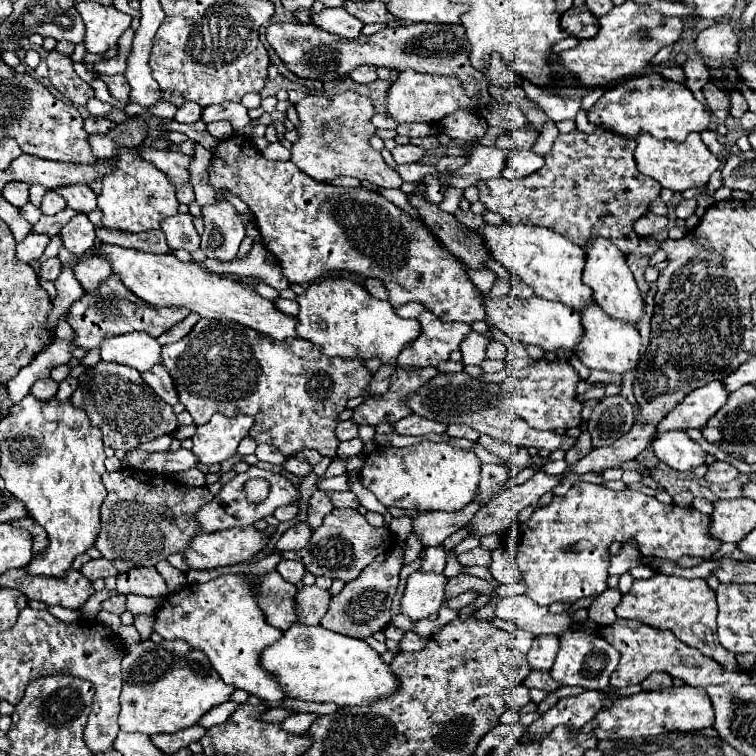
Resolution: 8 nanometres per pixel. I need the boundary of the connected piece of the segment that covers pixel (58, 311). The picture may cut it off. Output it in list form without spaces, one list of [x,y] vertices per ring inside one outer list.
[[[70,267],[62,269],[62,273],[54,281],[54,285],[56,285],[56,299],[52,301],[52,311],[48,313],[48,321],[46,321],[46,327],[52,333],[50,341],[54,341],[54,331],[56,331],[58,321],[62,317],[68,317],[72,303],[84,295],[84,289],[76,283],[76,277],[72,275]]]

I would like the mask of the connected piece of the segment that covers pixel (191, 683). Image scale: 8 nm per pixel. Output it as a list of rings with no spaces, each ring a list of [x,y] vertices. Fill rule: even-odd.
[[[148,639],[130,645],[122,659],[122,681],[120,729],[146,735],[176,733],[192,727],[208,709],[228,701],[234,693],[234,687],[228,687],[220,675],[212,671],[202,651],[178,639],[160,643]]]

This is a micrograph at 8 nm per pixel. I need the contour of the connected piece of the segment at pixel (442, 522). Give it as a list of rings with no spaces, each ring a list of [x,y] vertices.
[[[472,503],[466,509],[456,511],[456,513],[422,511],[416,517],[410,517],[412,533],[418,535],[418,539],[424,547],[442,545],[444,539],[448,539],[452,533],[456,533],[460,527],[464,527],[474,517],[476,511],[478,511],[476,503]]]

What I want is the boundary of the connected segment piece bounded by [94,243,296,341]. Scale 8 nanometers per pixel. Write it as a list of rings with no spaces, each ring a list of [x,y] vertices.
[[[98,243],[94,247],[96,253],[104,255],[110,265],[112,273],[120,277],[120,281],[142,301],[146,301],[152,307],[186,307],[192,313],[198,313],[200,317],[210,319],[228,319],[236,321],[244,327],[252,327],[256,331],[262,331],[262,335],[268,335],[272,339],[284,341],[288,337],[296,337],[296,319],[290,315],[284,315],[274,307],[272,301],[262,299],[254,289],[250,289],[244,283],[212,275],[204,271],[198,263],[178,261],[172,253],[168,255],[154,255],[144,253],[138,249],[126,249],[120,245],[110,243]]]

